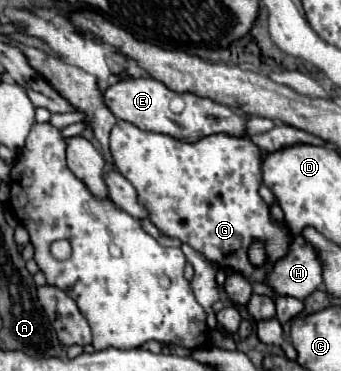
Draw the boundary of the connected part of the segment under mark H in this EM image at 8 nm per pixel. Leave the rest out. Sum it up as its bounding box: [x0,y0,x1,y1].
[265,235,323,299]

